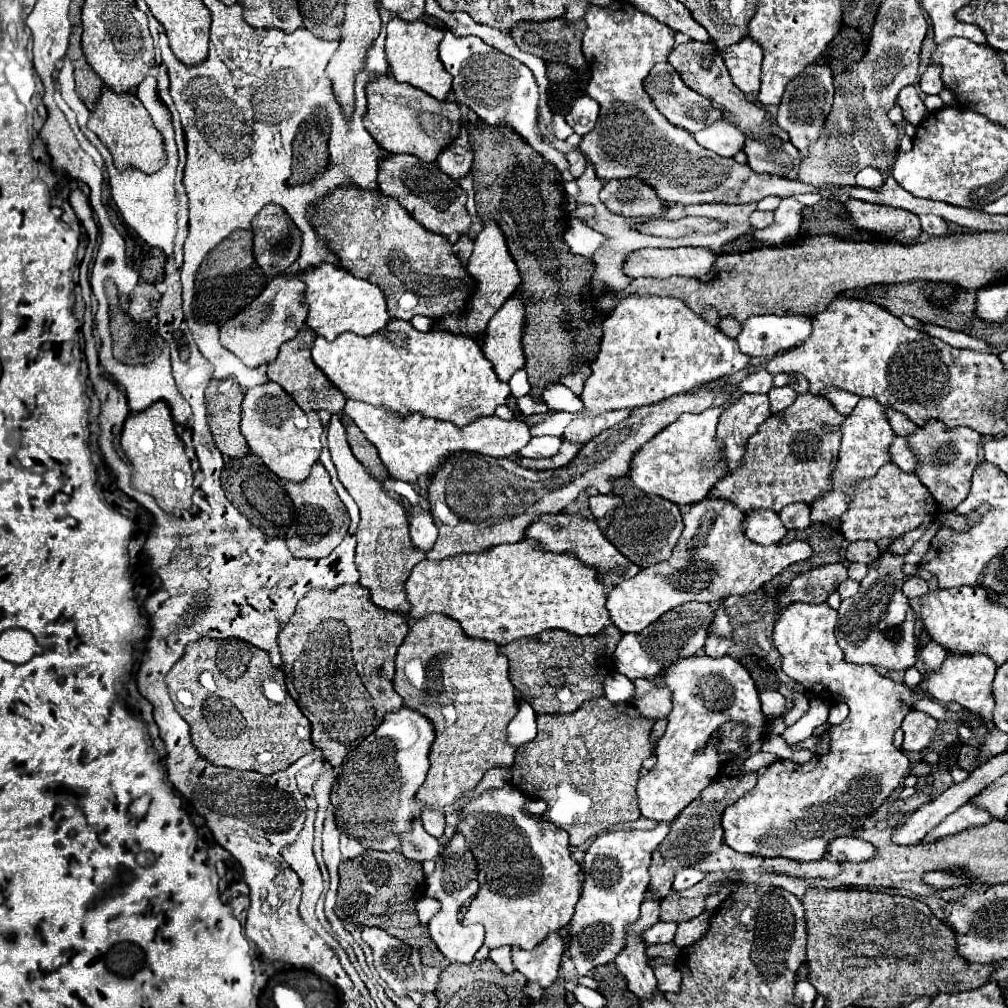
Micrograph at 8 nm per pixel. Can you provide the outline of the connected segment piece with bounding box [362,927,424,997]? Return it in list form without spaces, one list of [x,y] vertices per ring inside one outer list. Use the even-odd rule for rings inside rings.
[[[364,927],[362,941],[372,947],[376,971],[396,995],[406,997],[410,991],[422,991],[424,977],[416,949],[388,935],[380,927]]]

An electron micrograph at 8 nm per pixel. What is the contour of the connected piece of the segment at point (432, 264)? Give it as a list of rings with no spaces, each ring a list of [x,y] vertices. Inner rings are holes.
[[[354,185],[340,187],[314,205],[312,221],[318,233],[328,239],[330,249],[340,257],[340,263],[346,271],[382,289],[390,317],[410,321],[414,315],[424,315],[434,321],[446,315],[462,317],[462,313],[466,311],[476,287],[474,277],[470,277],[466,265],[462,265],[458,255],[454,255],[454,245],[444,235],[422,227],[412,215],[406,213],[406,209],[400,207],[396,199],[390,199],[380,191],[362,191]]]

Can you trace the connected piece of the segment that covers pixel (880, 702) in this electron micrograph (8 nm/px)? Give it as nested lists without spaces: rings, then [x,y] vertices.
[[[792,603],[786,609],[778,609],[774,625],[774,645],[782,655],[782,671],[798,681],[804,691],[822,697],[828,703],[846,703],[848,719],[842,725],[830,727],[830,753],[816,755],[804,763],[776,761],[758,777],[754,789],[730,805],[722,815],[724,843],[738,853],[752,853],[762,857],[788,857],[796,861],[818,861],[826,855],[826,845],[838,835],[852,835],[862,827],[862,821],[872,815],[884,799],[900,785],[906,777],[910,761],[904,751],[896,749],[892,743],[894,731],[901,727],[904,715],[914,709],[912,693],[906,685],[894,683],[874,671],[872,665],[846,663],[842,649],[836,643],[836,611],[826,603]]]

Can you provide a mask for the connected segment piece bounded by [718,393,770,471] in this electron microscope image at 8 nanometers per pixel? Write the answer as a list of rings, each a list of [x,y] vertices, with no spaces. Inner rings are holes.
[[[744,393],[738,401],[722,411],[718,421],[718,437],[726,445],[724,457],[730,471],[740,465],[746,451],[746,441],[768,417],[768,397],[762,393]]]

